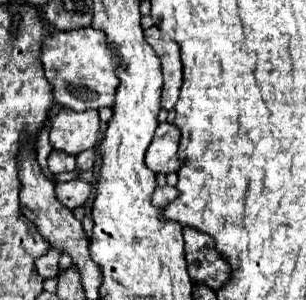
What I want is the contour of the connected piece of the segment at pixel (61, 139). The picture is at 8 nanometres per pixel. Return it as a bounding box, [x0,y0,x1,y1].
[50,108,100,154]

